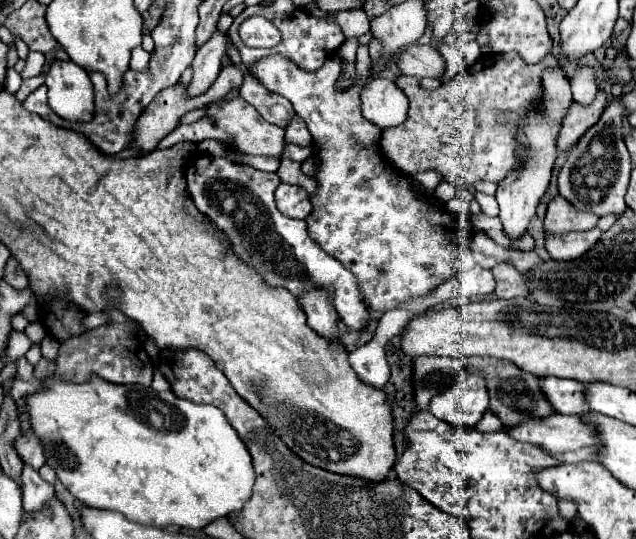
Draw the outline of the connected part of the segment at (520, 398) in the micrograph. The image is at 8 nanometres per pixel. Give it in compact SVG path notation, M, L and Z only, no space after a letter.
M476 358L476 370L480 370L484 374L488 390L490 390L490 408L504 422L506 428L514 428L514 426L522 424L524 420L530 420L532 416L548 418L548 416L556 414L552 404L546 402L546 396L540 390L538 378L534 374L522 372L516 364L512 364L508 360L496 360L496 358L488 358L488 360Z

